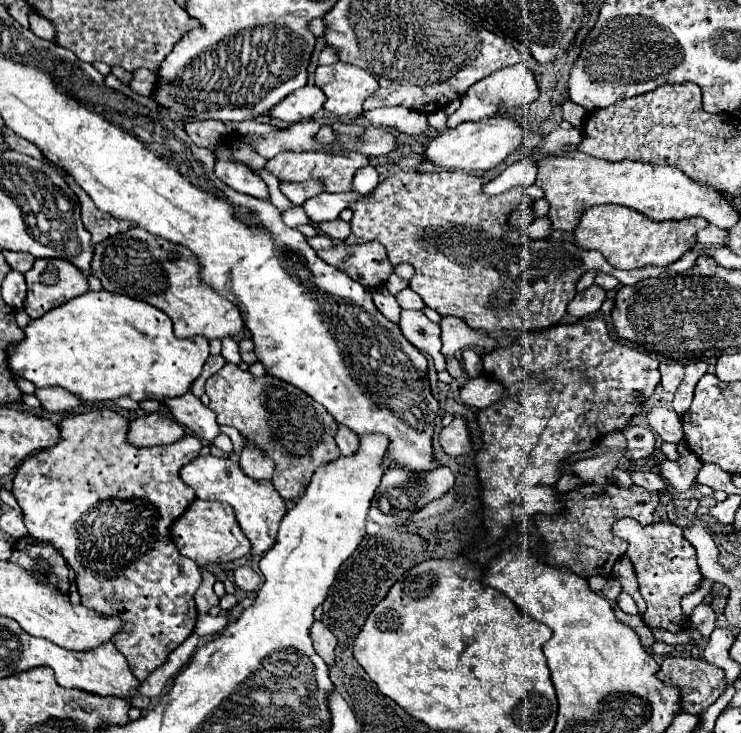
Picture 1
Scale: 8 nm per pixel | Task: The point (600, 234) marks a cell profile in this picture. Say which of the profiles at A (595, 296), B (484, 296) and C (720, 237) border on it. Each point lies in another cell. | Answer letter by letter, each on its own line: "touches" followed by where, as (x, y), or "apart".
A: apart
B: touches (600, 252)
C: touches (697, 234)

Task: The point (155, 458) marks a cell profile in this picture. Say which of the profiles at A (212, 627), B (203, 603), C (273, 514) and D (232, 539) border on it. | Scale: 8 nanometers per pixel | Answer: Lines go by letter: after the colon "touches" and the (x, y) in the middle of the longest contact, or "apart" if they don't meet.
A: touches (194, 624)
B: touches (196, 591)
C: touches (184, 481)
D: touches (175, 542)

